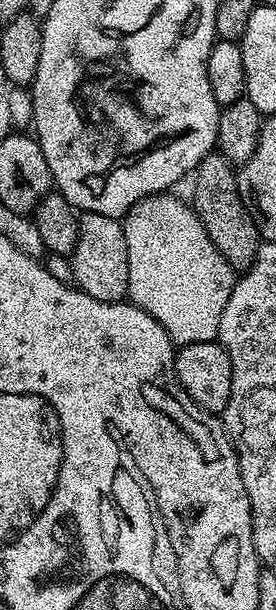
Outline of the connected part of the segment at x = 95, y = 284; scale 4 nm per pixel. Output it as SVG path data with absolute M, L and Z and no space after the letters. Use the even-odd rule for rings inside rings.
M83 212L78 216L78 237L70 255L74 284L100 302L117 304L128 296L128 242L124 242L121 219Z

